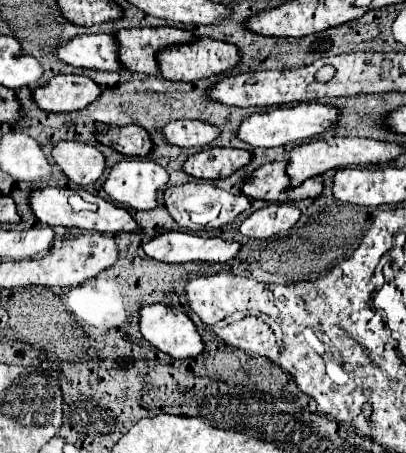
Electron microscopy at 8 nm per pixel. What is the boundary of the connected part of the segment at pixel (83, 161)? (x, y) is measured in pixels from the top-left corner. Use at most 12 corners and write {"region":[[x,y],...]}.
{"region":[[60,141],[52,157],[76,185],[96,183],[106,157],[82,141]]}

